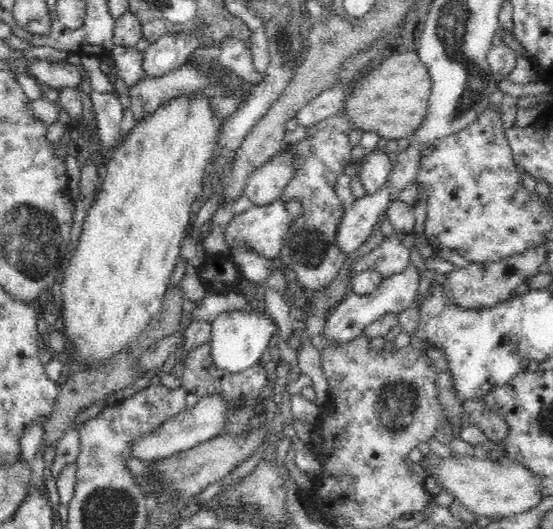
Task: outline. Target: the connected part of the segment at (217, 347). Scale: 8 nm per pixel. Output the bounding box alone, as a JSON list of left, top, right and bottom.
[210,302,279,375]

